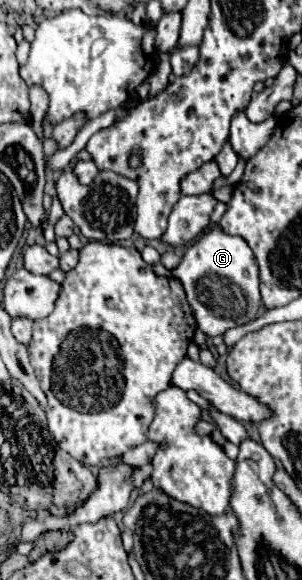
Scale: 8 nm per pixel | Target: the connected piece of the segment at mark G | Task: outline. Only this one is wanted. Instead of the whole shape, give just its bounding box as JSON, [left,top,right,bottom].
[171,228,261,336]

